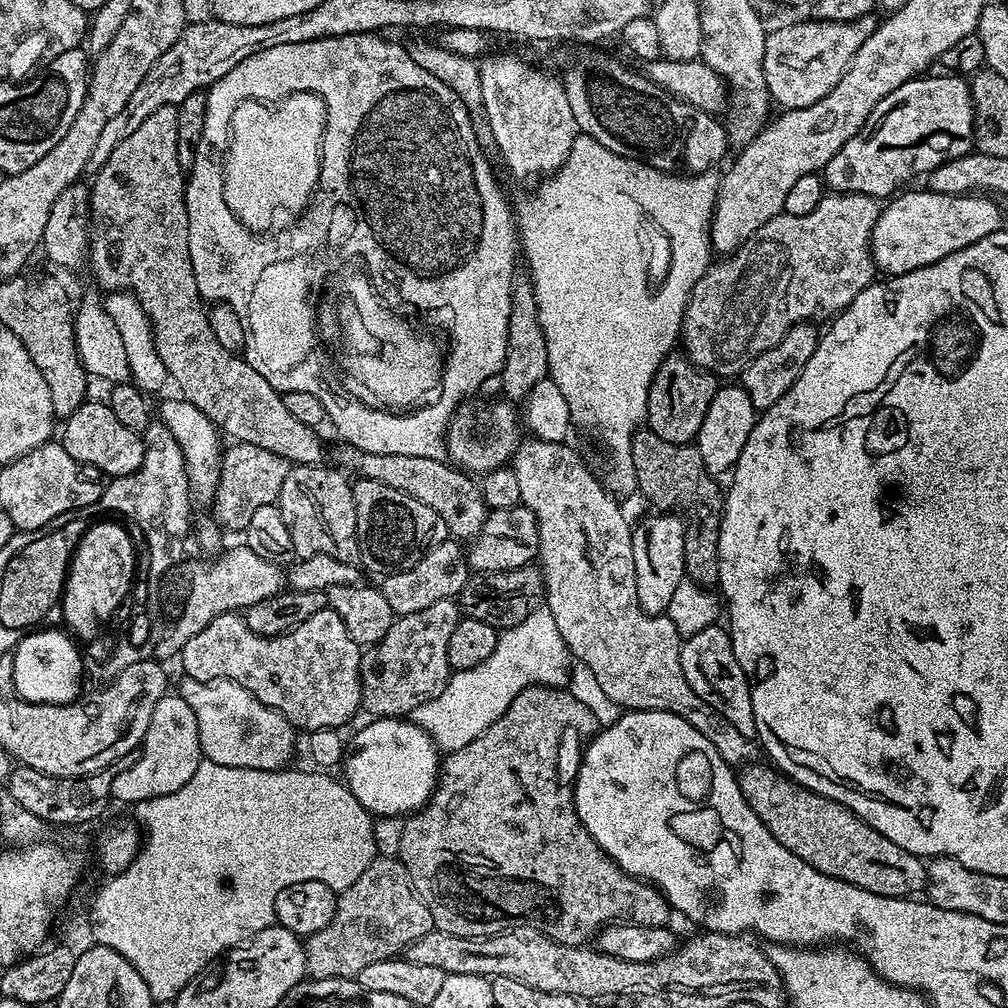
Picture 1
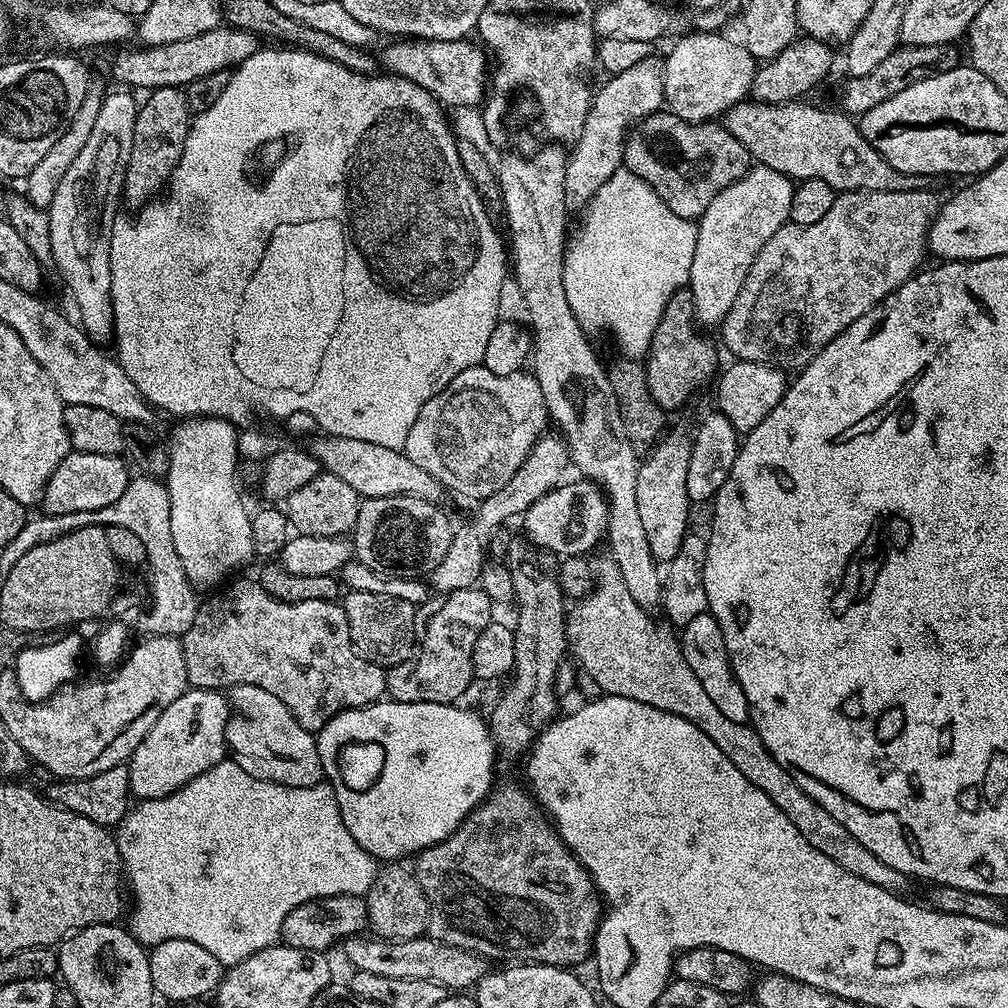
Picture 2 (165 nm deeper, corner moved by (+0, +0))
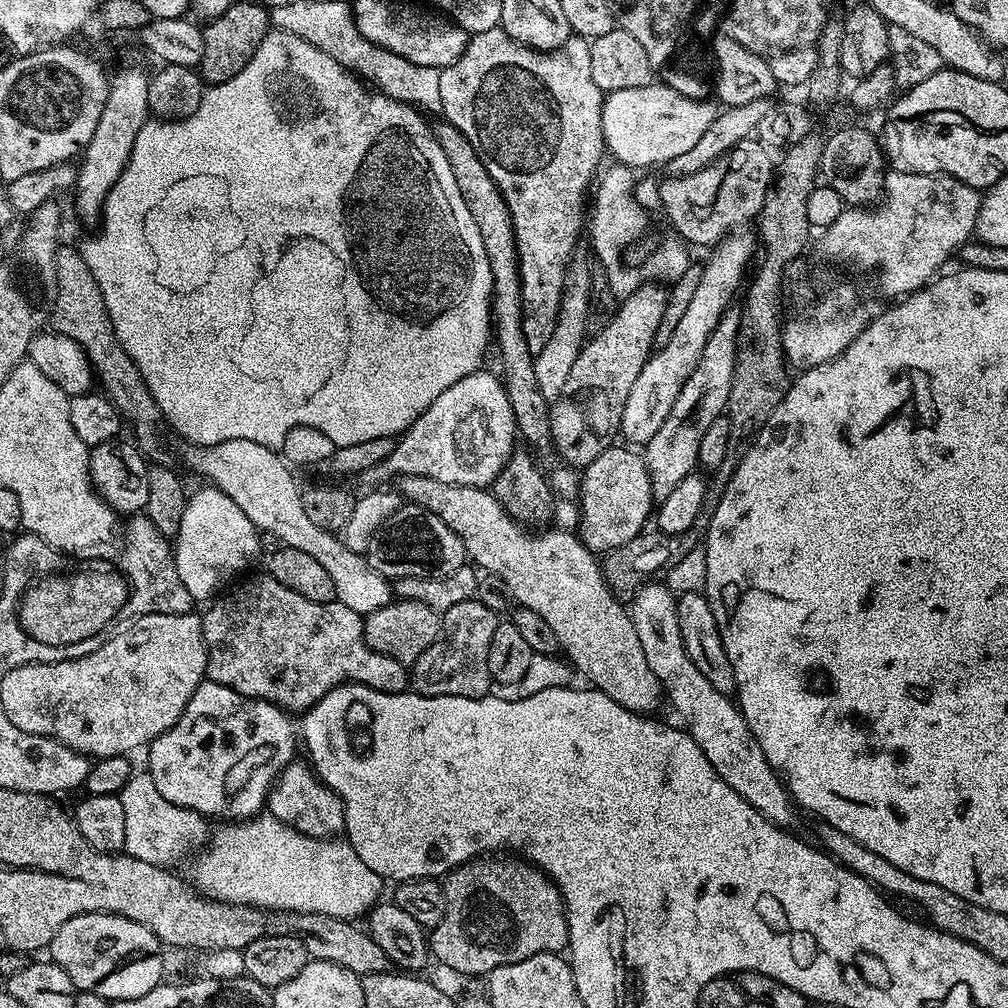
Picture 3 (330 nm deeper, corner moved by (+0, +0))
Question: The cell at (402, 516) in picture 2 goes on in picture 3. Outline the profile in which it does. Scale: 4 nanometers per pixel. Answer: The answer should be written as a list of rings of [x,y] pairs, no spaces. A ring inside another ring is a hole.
[[[405,503],[370,538],[366,553],[370,566],[393,581],[402,578],[438,578],[454,573],[466,564],[466,553],[462,538],[430,510],[418,504]]]

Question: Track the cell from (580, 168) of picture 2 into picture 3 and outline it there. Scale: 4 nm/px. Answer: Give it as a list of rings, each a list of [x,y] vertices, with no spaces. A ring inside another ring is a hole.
[[[580,258],[573,259],[568,277],[564,283],[564,293],[560,309],[556,315],[554,334],[540,353],[534,358],[534,378],[538,378],[538,390],[542,390],[542,398],[555,402],[564,393],[566,378],[570,378],[570,369],[574,367],[574,358],[578,358],[581,348],[586,343],[588,332],[588,299],[592,289],[593,269]]]

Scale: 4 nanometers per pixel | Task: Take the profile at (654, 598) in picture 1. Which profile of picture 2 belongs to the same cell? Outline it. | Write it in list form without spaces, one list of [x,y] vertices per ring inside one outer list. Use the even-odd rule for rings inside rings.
[[[668,432],[652,448],[648,457],[640,460],[638,470],[638,514],[646,529],[646,539],[650,542],[650,554],[658,562],[669,562],[679,554],[688,527],[688,507],[686,494],[686,466],[692,457],[692,436],[684,432]]]

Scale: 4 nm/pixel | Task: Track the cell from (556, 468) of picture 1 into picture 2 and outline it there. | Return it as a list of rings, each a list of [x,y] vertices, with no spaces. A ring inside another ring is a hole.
[[[611,558],[595,561],[594,583],[587,596],[577,599],[567,613],[568,647],[571,655],[576,655],[575,663],[588,671],[588,676],[601,689],[601,693],[609,696],[630,698],[634,702],[642,702],[646,706],[654,706],[658,710],[666,710],[670,714],[678,714],[678,718],[686,718],[686,722],[694,722],[794,826],[798,826],[798,834],[814,846],[814,850],[822,850],[826,858],[834,858],[838,866],[850,870],[850,874],[858,874],[858,878],[866,878],[874,886],[882,886],[882,890],[903,893],[903,888],[910,884],[909,877],[902,875],[894,866],[886,866],[882,858],[874,858],[842,822],[838,822],[814,798],[810,798],[790,778],[790,774],[772,757],[770,750],[762,742],[759,732],[751,723],[739,724],[730,722],[718,706],[706,694],[697,669],[691,668],[684,657],[684,650],[675,635],[671,636],[664,628],[659,628],[651,620],[649,609],[638,606],[634,602],[630,590],[626,590],[626,582],[622,582],[622,574]]]

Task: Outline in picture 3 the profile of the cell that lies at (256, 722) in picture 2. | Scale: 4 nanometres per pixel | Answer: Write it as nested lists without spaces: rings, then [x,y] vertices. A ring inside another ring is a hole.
[[[293,762],[281,769],[276,782],[269,789],[266,808],[269,815],[286,822],[290,827],[310,837],[332,838],[345,831],[344,826],[344,803],[342,798],[330,786],[323,784],[323,781],[316,775],[315,771],[307,764]]]

